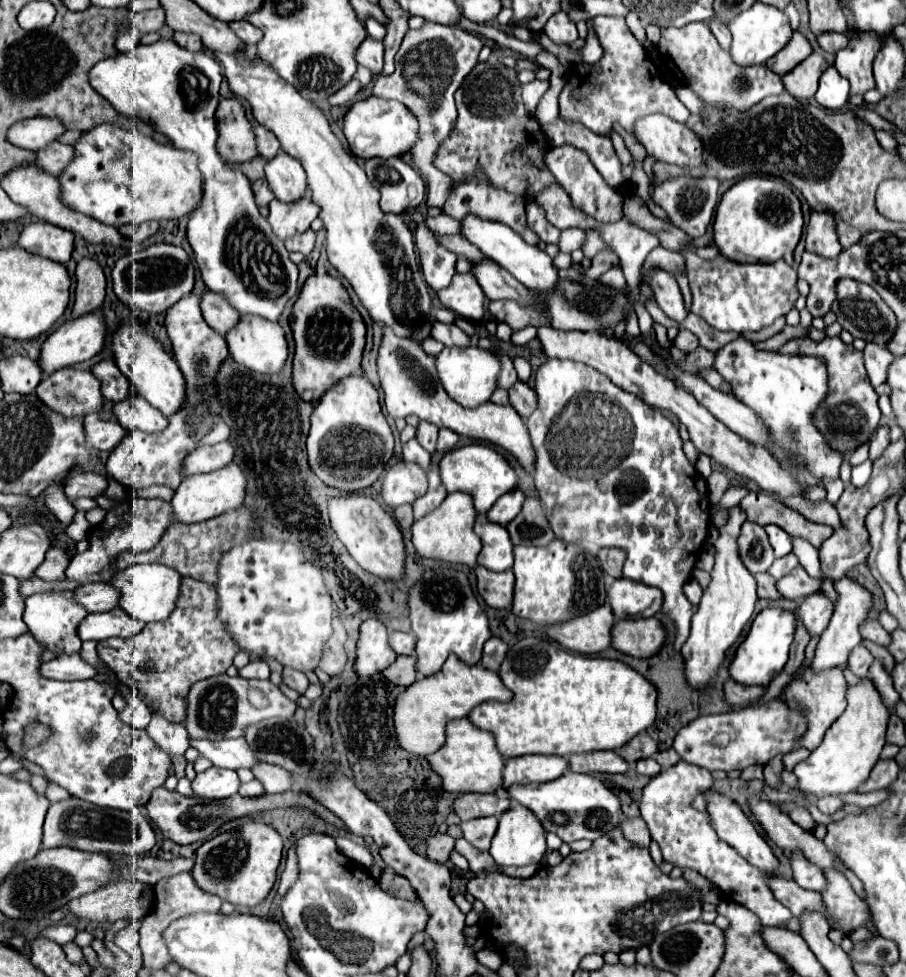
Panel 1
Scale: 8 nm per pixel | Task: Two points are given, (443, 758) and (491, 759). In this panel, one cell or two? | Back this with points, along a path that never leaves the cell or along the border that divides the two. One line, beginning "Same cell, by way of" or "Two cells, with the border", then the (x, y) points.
Same cell, by way of (452, 773)

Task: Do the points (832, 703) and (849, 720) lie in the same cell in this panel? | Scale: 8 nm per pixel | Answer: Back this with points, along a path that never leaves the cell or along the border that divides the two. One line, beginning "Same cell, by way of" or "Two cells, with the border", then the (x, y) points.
Two cells, with the border (811, 752), (820, 745), (832, 723), (835, 723), (836, 719), (846, 710), (846, 695), (849, 685)

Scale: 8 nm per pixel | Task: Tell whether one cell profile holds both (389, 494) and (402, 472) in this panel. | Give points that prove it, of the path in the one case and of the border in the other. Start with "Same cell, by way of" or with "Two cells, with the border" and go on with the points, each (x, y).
Same cell, by way of (397, 493)

